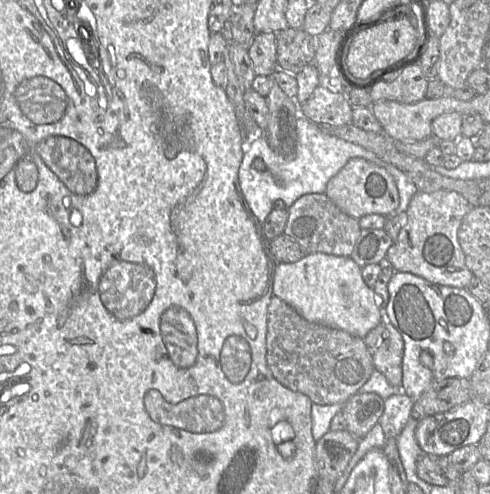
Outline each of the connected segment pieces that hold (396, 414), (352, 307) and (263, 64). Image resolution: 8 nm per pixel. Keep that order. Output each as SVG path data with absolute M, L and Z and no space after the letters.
M405 393L394 394L384 400L384 411L378 421L386 438L397 438L408 420L414 401Z
M307 253L294 263L279 262L274 270L272 290L273 295L294 308L306 321L337 328L362 339L384 319L373 289L362 279L361 267L349 256Z
M273 32L258 33L248 48L254 72L260 76L270 77L277 67L276 38Z

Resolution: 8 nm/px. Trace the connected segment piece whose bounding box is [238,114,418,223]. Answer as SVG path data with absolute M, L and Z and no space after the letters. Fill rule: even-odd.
M299 114L296 120L297 146L292 159L286 159L273 151L265 136L257 136L246 142L246 148L238 170L242 194L255 217L263 223L273 209L276 200L282 200L288 208L302 195L324 193L327 182L336 175L351 158L363 158L383 167L394 179L399 205L395 213L405 212L413 195L418 191L412 180L394 165L383 161L373 152L329 134L321 126Z

